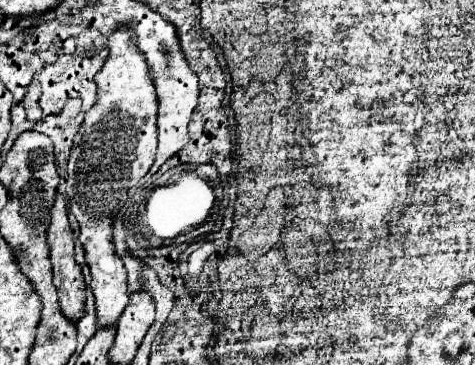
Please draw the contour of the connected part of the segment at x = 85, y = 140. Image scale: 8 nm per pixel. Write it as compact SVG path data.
M119 26L107 40L109 56L95 74L97 102L85 114L67 164L67 196L69 210L81 228L81 244L85 248L85 264L91 270L91 290L97 302L97 324L115 324L123 314L127 292L127 270L115 254L111 226L117 212L127 202L129 190L149 172L157 150L157 92L149 76L145 54L137 46L131 28Z

